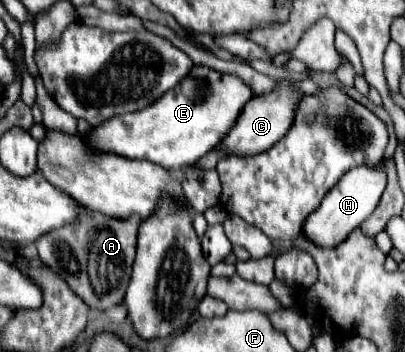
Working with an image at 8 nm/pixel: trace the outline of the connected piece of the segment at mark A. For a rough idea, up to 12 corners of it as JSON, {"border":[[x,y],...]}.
{"border":[[95,211],[43,235],[41,261],[91,309],[125,297],[141,219]]}

